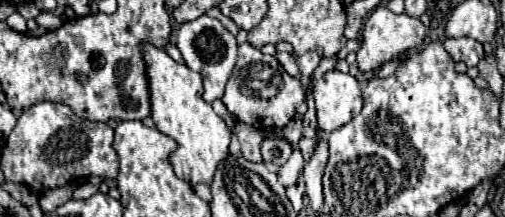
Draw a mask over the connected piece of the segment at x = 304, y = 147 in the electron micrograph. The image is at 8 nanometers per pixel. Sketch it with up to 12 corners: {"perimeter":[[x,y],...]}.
{"perimeter":[[306,137],[294,145],[294,149],[302,153],[302,157],[308,161],[312,155],[316,137]]}

